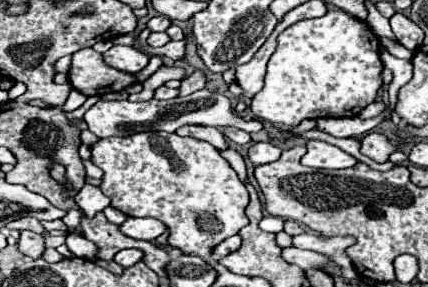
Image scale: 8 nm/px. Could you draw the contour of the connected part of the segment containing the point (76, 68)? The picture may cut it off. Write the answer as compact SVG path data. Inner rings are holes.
M81 49L73 55L69 81L77 91L89 97L124 90L135 83L135 77L131 73L123 73L109 65L103 65L101 53L93 49Z

